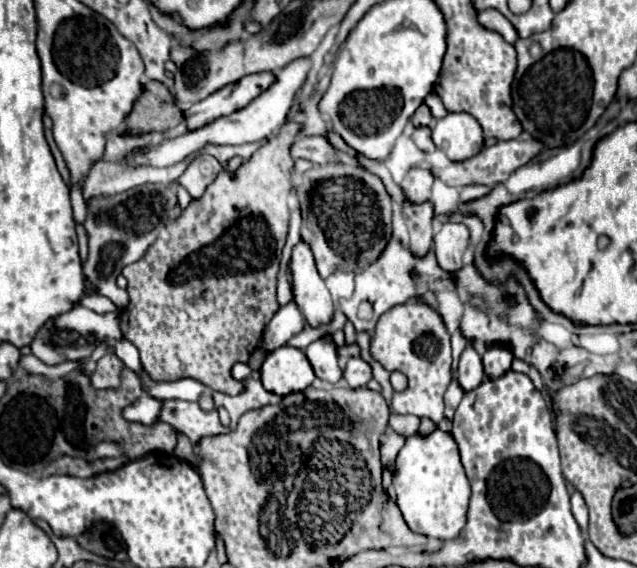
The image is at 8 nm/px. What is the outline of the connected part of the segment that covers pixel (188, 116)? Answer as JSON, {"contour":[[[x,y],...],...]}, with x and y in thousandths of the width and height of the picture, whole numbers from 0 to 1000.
{"contour":[[[422,127],[381,134],[378,141],[356,148],[347,158],[328,165],[325,173],[306,180],[300,190],[294,190],[287,197],[294,229],[319,225],[319,222],[331,218],[331,211],[338,211],[344,204],[356,204],[356,201],[388,187],[400,169],[407,169],[407,162],[419,158],[419,148],[425,148],[425,141],[432,141],[432,134]]]}

